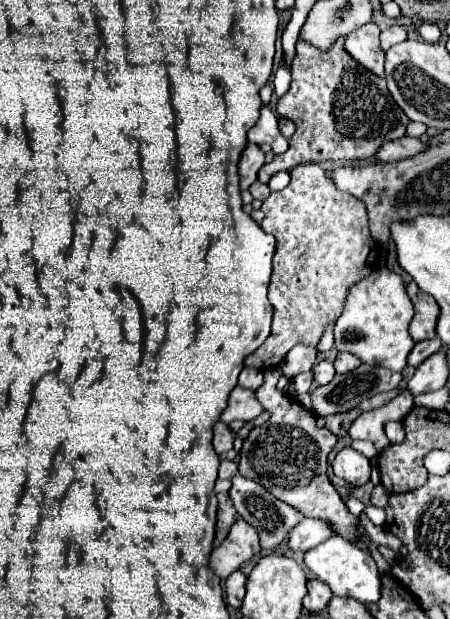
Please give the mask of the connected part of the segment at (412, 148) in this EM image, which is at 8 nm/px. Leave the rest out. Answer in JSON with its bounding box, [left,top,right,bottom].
[352,138,426,167]

